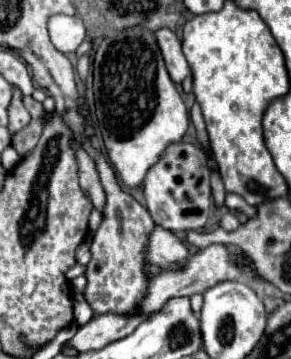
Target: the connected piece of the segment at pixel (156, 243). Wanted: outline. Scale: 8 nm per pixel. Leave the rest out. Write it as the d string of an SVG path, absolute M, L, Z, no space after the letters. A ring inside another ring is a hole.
M154 226L148 236L146 252L144 252L144 274L148 280L156 278L160 272L180 270L184 268L190 252L186 240L178 238L174 232Z

